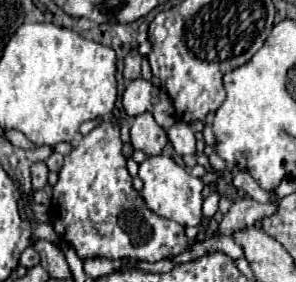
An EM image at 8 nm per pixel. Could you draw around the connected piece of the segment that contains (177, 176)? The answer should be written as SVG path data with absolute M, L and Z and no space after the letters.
M152 156L140 164L140 178L144 182L142 198L146 206L168 220L178 222L180 226L198 226L202 222L202 180L190 176L182 166L178 166L170 156Z

